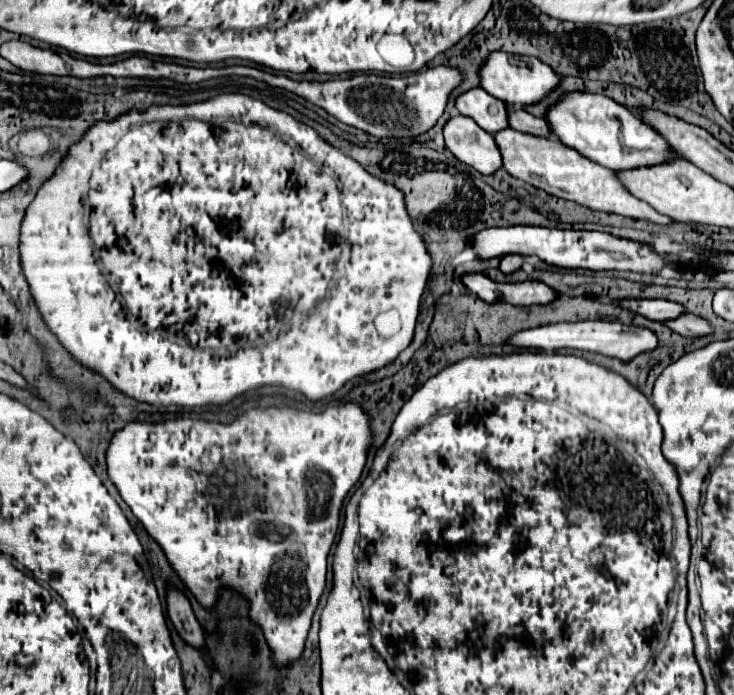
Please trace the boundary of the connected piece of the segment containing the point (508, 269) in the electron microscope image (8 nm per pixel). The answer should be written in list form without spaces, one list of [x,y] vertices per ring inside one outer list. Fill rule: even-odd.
[[[521,254],[503,256],[501,262],[499,262],[499,270],[501,270],[503,274],[511,274],[511,272],[515,272],[515,270],[519,270],[519,268],[523,266],[523,260],[525,260],[525,256],[521,256]]]

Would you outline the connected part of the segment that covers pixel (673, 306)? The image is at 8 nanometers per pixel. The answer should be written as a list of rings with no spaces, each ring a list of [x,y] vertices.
[[[619,300],[615,304],[627,310],[633,310],[637,314],[643,314],[645,318],[655,322],[675,320],[687,312],[679,302],[671,302],[671,300],[625,300],[625,302]]]

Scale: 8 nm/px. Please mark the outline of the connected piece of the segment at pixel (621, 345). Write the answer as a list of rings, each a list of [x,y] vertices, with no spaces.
[[[593,320],[593,322],[573,322],[573,324],[547,324],[547,326],[523,330],[507,338],[507,344],[513,348],[541,348],[547,352],[559,350],[559,348],[575,348],[575,350],[615,356],[619,360],[631,360],[637,354],[655,350],[659,346],[659,340],[651,330],[641,326],[627,326],[627,324],[609,322],[609,320]]]

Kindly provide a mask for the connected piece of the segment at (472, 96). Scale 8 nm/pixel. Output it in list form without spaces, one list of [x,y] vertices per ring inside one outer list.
[[[473,88],[465,94],[461,94],[457,98],[457,110],[463,116],[473,118],[489,134],[495,134],[495,132],[509,128],[507,104],[493,98],[491,94],[487,94],[481,88]]]

